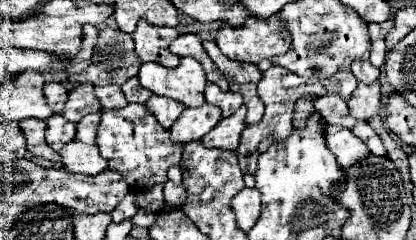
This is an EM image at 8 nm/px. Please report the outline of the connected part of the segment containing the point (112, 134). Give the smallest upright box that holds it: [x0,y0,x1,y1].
[96,103,182,191]

